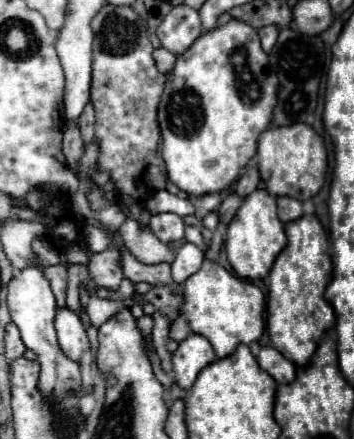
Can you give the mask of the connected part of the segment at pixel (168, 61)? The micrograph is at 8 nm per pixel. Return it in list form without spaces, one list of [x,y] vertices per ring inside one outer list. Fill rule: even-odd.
[[[163,47],[157,49],[157,51],[153,51],[153,57],[155,57],[157,69],[159,69],[161,73],[169,73],[169,71],[175,67],[175,61],[177,61],[177,57],[171,55],[171,51],[163,51]]]

